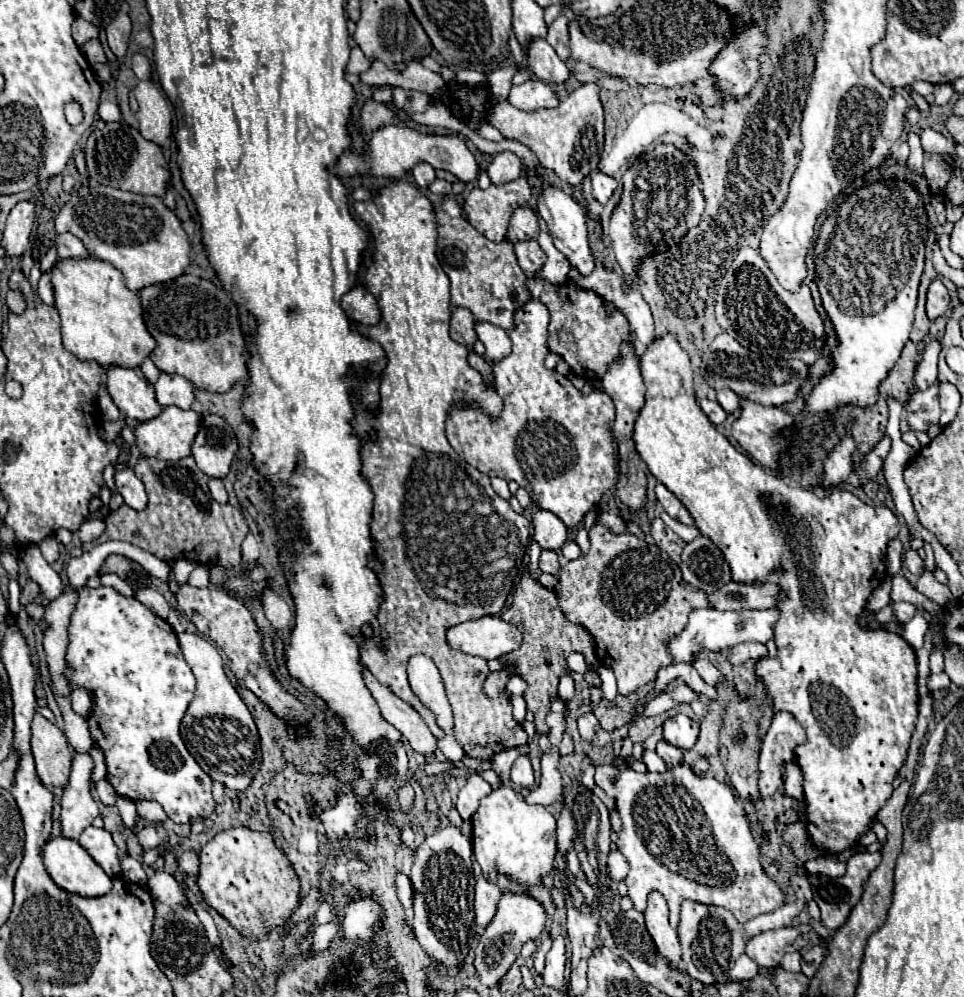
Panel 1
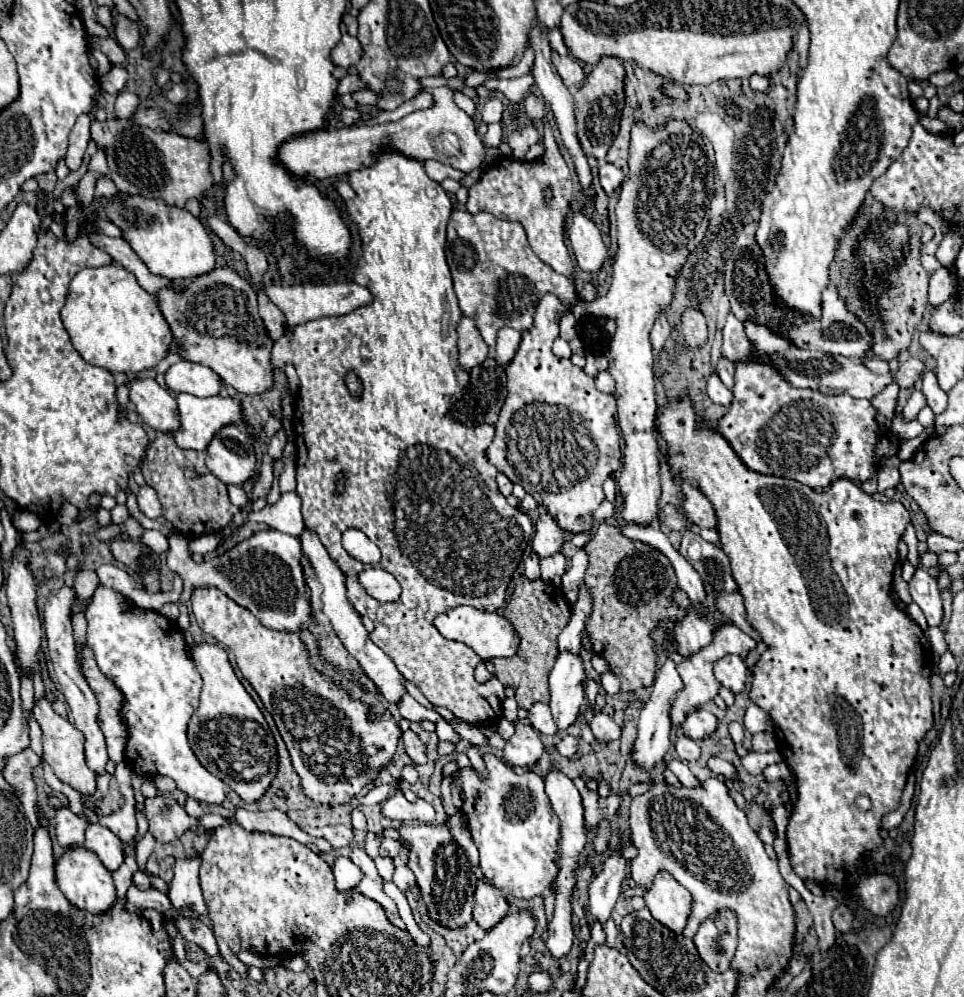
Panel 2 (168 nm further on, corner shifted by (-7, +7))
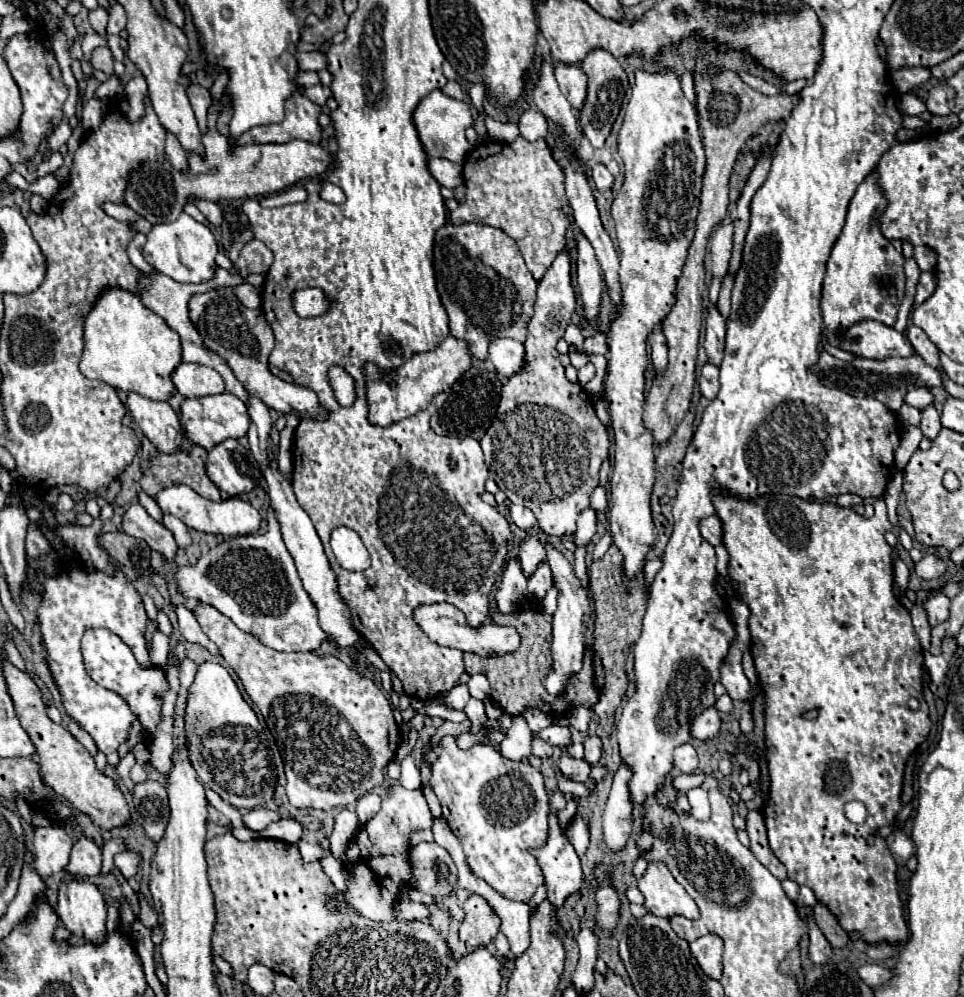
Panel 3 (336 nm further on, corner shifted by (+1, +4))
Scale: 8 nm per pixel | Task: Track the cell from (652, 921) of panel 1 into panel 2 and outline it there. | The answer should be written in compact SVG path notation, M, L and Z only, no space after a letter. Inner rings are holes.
M659 871L651 889L645 893L645 903L659 923L671 931L677 931L679 935L687 923L687 917L691 915L693 897L681 883L673 879L669 871Z

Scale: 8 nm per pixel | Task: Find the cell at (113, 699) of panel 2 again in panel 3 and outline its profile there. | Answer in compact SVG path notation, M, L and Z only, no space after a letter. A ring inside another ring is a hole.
M73 564L69 574L65 572L55 578L45 578L39 574L37 578L45 586L43 602L39 606L41 636L43 636L47 658L49 658L49 670L59 686L63 706L67 714L75 718L91 734L97 748L103 754L111 754L119 748L119 744L127 740L135 716L119 694L105 690L103 686L91 680L83 664L79 642L85 630L107 628L115 632L117 636L121 636L121 640L131 646L135 658L143 666L149 666L149 656L147 656L145 636L143 636L147 614L145 614L141 596L119 570L115 578L111 578L95 568Z

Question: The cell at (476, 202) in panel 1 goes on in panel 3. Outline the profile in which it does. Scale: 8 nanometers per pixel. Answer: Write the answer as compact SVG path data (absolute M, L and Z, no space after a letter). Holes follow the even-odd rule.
M517 138L511 144L487 142L475 146L463 166L467 198L451 212L453 224L481 222L501 228L517 244L527 268L539 282L553 264L553 258L565 250L565 232L569 226L569 202L563 186L563 172L551 158L547 142L525 142Z

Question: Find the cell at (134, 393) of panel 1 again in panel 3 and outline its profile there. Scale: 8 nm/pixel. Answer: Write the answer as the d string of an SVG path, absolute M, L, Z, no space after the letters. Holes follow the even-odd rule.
M129 392L127 406L133 416L133 422L141 428L141 432L153 442L159 452L171 454L185 444L179 418L167 402L151 400L137 392Z

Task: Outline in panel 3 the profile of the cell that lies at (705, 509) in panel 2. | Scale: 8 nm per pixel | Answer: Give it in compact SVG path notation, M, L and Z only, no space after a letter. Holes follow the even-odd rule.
M719 516L703 518L703 520L699 522L699 530L701 530L701 536L703 536L709 544L713 544L713 546L721 544L723 532L721 532L721 520L719 520Z

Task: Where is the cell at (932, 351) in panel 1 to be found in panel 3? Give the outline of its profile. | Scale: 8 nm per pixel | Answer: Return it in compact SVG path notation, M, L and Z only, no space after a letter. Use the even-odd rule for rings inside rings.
M929 404L929 406L925 406L925 408L921 410L921 424L919 424L919 428L921 428L923 434L925 434L927 438L931 438L931 440L939 434L941 422L939 422L939 412L937 412L937 408L935 408L933 404Z

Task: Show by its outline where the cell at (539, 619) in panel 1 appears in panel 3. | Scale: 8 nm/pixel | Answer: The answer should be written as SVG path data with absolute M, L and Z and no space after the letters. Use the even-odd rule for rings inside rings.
M525 604L519 612L513 612L513 614L495 612L493 622L497 622L501 626L513 626L521 636L521 646L515 652L505 654L501 658L495 658L495 656L483 658L483 656L465 652L465 670L469 674L485 674L487 676L491 690L493 690L491 698L503 708L503 712L517 716L523 712L523 708L531 706L531 708L543 710L545 714L561 716L569 708L575 708L575 706L593 708L593 704L599 700L599 692L594 684L591 646L585 648L581 674L573 676L567 692L561 698L555 698L543 686L543 678L551 672L551 622L553 622L553 618L541 610L527 608L527 604Z

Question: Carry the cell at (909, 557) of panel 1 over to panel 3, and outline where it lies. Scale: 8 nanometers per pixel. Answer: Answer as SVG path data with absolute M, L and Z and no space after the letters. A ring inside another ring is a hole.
M927 554L923 556L917 564L915 564L915 572L917 576L921 576L923 580L933 580L933 578L939 578L943 576L947 570L947 566L939 560L939 556L935 554Z

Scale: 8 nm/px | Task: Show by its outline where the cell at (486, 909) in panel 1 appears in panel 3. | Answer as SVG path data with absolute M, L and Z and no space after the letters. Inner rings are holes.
M471 894L465 900L463 910L465 910L465 918L461 922L459 938L467 942L471 948L489 946L499 932L501 926L499 916L493 912L487 900L477 894Z

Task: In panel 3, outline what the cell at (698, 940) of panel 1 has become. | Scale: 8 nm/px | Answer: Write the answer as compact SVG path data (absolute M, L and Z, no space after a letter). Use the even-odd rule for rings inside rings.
M707 934L707 936L701 936L693 942L689 942L689 948L691 948L691 954L695 956L695 960L699 962L701 970L707 976L719 980L721 972L723 972L723 966L721 966L723 942L721 942L721 938L717 938L717 934Z

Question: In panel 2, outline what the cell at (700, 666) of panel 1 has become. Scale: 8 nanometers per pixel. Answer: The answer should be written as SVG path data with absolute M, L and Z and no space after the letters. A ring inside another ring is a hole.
M725 655L715 663L717 681L733 693L741 693L747 687L747 667L739 655Z

